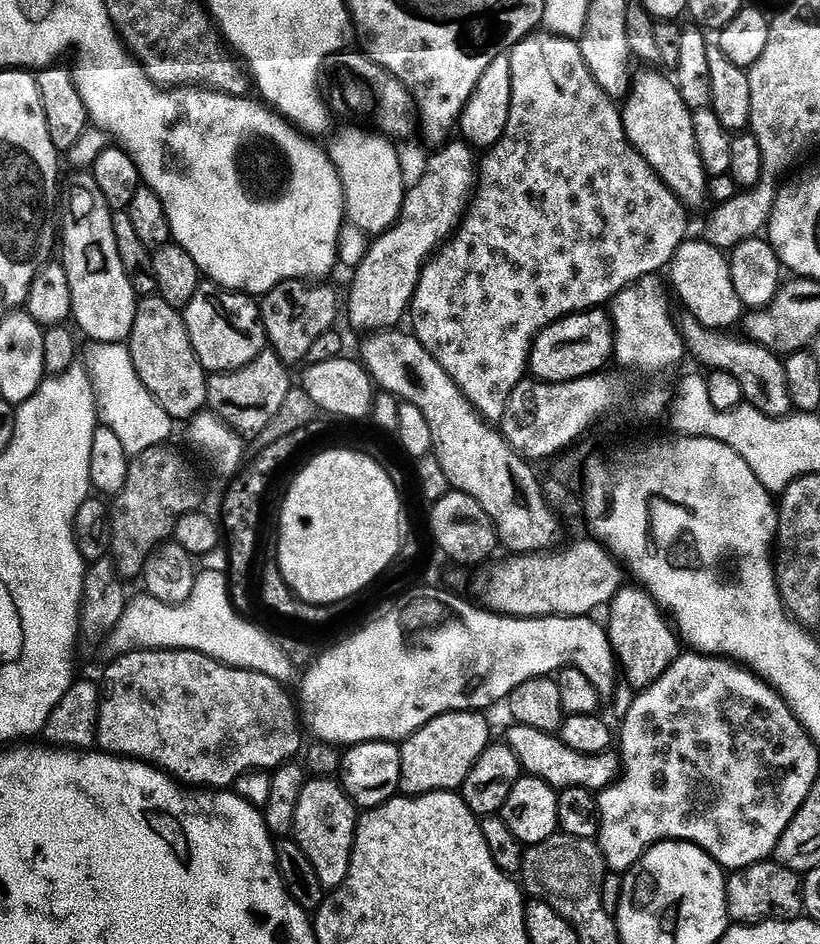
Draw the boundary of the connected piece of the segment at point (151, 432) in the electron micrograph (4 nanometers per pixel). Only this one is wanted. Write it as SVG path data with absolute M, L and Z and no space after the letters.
M91 341L87 346L89 348L84 364L89 371L96 392L96 411L99 423L118 435L122 446L126 447L126 452L131 457L145 452L146 449L167 443L172 427L174 427L173 418L162 410L160 404L138 378L127 345Z

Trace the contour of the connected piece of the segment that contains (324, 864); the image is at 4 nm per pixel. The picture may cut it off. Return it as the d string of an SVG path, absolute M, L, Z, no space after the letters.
M312 778L305 783L302 798L298 798L298 814L294 814L294 839L309 858L314 870L317 871L319 881L326 890L335 890L342 886L342 882L346 882L352 861L352 847L356 841L357 823L358 808L344 791L339 779Z

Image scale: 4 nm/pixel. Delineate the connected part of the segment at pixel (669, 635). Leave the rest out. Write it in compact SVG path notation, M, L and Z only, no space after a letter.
M624 586L606 608L606 627L619 671L633 691L648 688L682 655L682 640L656 599L639 586Z

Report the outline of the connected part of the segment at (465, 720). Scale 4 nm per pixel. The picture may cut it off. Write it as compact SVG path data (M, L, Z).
M483 711L447 712L419 728L400 744L402 778L400 792L405 796L425 796L431 792L455 792L463 789L466 778L490 741L492 728Z

